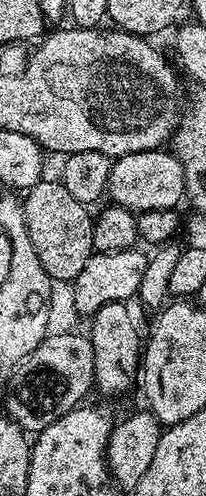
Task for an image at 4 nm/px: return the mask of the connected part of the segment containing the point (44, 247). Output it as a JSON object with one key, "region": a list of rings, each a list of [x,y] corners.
{"region":[[[41,180],[23,195],[26,228],[31,243],[38,252],[46,272],[57,283],[71,283],[86,268],[86,260],[92,255],[92,220],[89,207],[80,203],[67,191],[60,180]]]}

